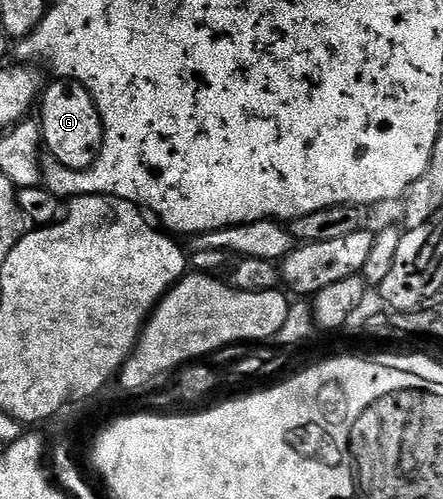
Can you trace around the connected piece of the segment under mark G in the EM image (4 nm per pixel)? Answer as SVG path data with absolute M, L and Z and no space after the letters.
M55 79L52 82L52 85L50 82L44 88L37 109L46 152L51 152L56 157L54 160L67 169L88 169L103 146L103 124L97 107L81 83L66 79Z

